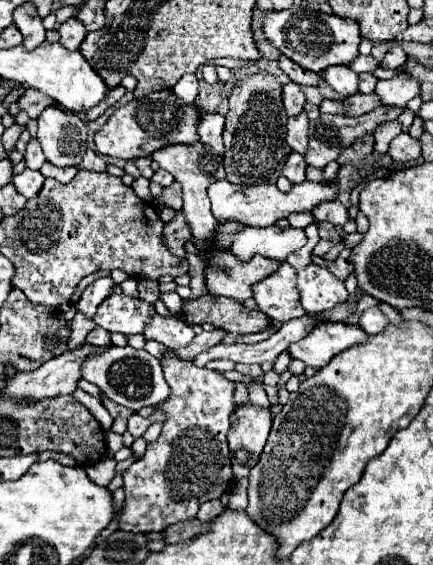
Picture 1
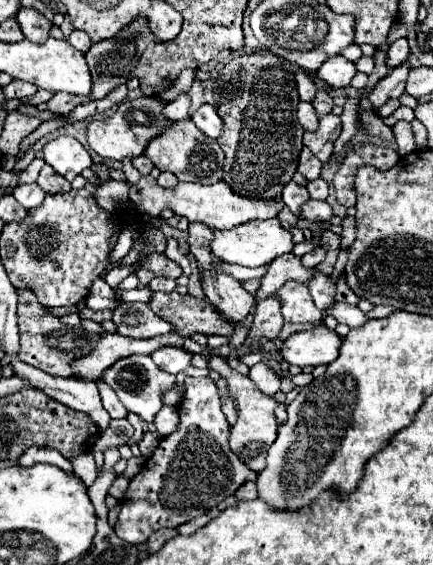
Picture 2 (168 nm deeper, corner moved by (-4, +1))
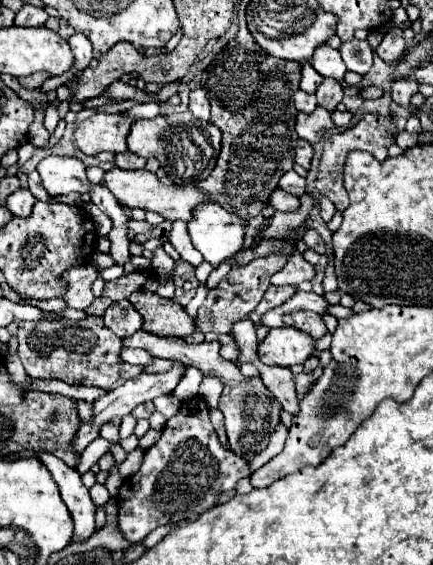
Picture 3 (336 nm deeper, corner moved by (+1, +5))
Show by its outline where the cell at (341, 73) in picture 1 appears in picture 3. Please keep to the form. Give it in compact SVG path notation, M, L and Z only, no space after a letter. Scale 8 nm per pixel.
M319 45L315 49L311 65L321 77L331 77L337 81L343 81L343 77L347 73L347 67L341 59L341 53L329 45Z

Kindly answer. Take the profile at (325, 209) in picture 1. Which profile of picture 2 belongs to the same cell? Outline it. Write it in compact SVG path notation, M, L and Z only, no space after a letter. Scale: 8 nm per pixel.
M306 201L306 205L302 205L302 219L308 219L308 221L326 221L330 219L334 213L332 213L332 207L326 203L326 201Z

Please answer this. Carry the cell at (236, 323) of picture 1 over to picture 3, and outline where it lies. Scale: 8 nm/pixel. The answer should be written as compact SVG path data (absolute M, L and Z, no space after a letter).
M139 289L129 301L145 317L145 331L163 337L187 337L195 331L195 317L175 299L163 299L157 293Z

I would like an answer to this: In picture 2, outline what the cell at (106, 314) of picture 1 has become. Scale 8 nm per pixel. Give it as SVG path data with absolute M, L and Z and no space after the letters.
M98 277L98 281L94 281L94 285L90 285L90 293L86 297L86 307L98 311L98 309L116 309L118 303L114 299L114 289L108 287L108 283Z

